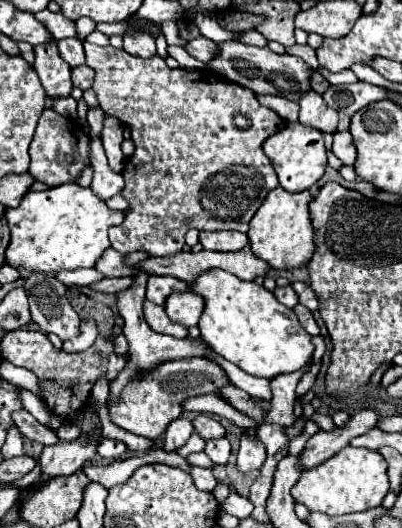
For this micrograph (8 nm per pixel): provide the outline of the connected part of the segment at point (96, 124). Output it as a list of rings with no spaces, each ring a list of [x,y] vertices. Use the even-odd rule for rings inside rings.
[[[99,106],[87,110],[87,120],[89,120],[89,128],[91,128],[89,136],[91,138],[99,138],[101,130],[103,130],[103,118],[105,118],[105,114],[103,114],[103,110]]]

